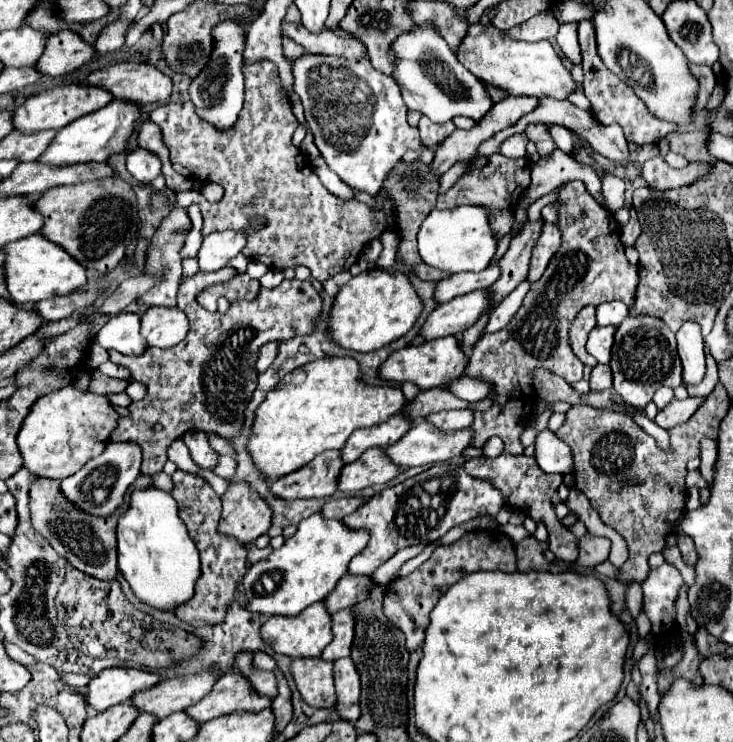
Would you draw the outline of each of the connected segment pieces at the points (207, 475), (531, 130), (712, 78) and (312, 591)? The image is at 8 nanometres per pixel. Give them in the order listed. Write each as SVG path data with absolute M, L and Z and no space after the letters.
M203 470L203 478L207 482L210 483L213 490L222 497L224 492L227 491L230 483L228 480L216 475L213 472L208 472L207 470Z
M528 124L526 136L528 136L528 140L532 140L536 144L540 158L548 158L556 150L556 144L548 132L548 126L544 126L544 124Z
M691 62L688 66L699 83L696 106L694 106L694 112L699 112L706 108L707 102L717 85L717 78L709 66L697 65Z
M312 514L298 524L296 534L288 538L282 548L248 568L238 586L238 590L244 588L244 606L260 614L300 614L336 588L336 582L348 572L350 560L366 548L368 540L368 530L352 530L340 520L326 520L320 514Z

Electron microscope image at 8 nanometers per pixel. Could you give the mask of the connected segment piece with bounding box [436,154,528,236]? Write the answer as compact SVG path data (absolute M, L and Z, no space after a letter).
M492 154L488 156L488 162L484 168L462 174L460 180L446 194L440 194L436 208L454 208L460 204L486 206L490 208L496 234L504 236L510 232L512 220L514 220L514 202L518 200L516 186L528 186L528 166L524 166L524 162L520 160L512 160L502 154Z

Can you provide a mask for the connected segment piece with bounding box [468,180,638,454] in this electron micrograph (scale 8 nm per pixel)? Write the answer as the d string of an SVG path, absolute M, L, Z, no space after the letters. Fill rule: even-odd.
M580 180L568 182L558 200L562 202L558 220L562 230L562 246L558 254L552 258L542 278L532 282L522 308L514 314L510 324L500 332L480 338L472 350L468 374L480 380L490 380L494 386L494 392L486 397L493 402L492 407L486 412L474 411L472 447L483 447L492 436L498 436L506 444L506 452L522 454L524 447L520 435L525 429L524 421L533 413L535 403L532 401L535 396L533 384L528 374L534 368L546 368L570 384L582 380L584 364L568 346L568 330L578 310L588 304L602 304L608 300L622 300L628 306L632 304L638 268L626 260L614 214L602 208L586 192L584 182Z

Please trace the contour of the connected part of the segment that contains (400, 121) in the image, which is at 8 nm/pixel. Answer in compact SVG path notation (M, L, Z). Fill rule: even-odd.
M302 54L302 56L296 60L292 72L294 72L294 86L292 86L292 90L294 90L294 94L300 98L300 102L302 102L302 106L304 106L304 114L306 114L306 120L308 120L308 124L310 124L310 132L314 134L314 142L316 142L316 146L318 146L322 158L326 160L326 164L328 164L348 186L352 186L352 188L356 188L356 190L362 190L362 192L368 192L368 194L372 194L372 196L378 194L380 188L382 188L382 182L384 182L384 178L386 178L386 174L388 174L388 170L404 156L404 152L410 150L410 148L414 148L414 150L420 148L418 130L416 130L416 128L410 128L410 124L406 122L406 112L408 112L408 108L406 108L406 104L404 104L404 100L402 100L402 94L400 94L400 88L398 88L396 80L390 78L390 76L386 76L386 74L382 74L382 72L378 72L378 70L374 70L372 64L370 64L370 60L366 60L366 58L362 58L362 60L358 60L358 62L348 62L348 60L342 58L342 56L322 56L322 54Z

